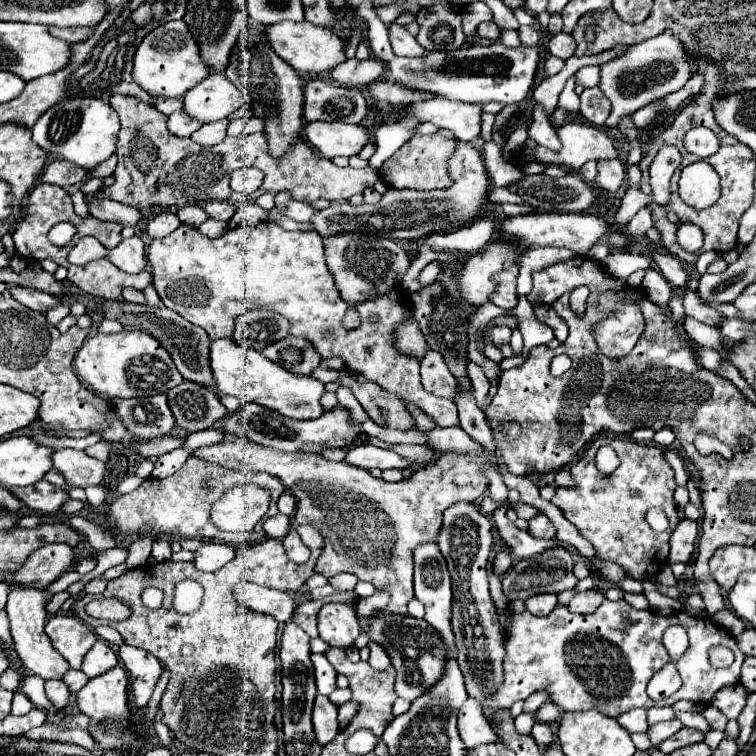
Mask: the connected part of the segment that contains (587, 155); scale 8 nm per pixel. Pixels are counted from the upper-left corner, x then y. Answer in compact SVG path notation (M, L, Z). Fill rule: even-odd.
M567 123L559 127L557 135L563 145L561 151L555 153L547 147L537 147L535 155L539 163L567 165L577 171L587 161L619 157L613 139L602 129L593 129L591 125Z

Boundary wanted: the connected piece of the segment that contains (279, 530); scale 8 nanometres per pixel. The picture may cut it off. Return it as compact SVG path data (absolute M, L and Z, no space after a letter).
M277 513L275 517L269 517L263 523L263 529L265 529L267 537L273 537L273 539L283 539L287 535L289 527L291 527L291 517L289 515L281 515L281 513Z

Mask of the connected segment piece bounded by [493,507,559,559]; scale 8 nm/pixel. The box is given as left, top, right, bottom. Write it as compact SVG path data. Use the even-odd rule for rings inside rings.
M497 509L493 513L493 521L499 529L499 535L501 539L507 543L507 547L511 549L511 553L519 559L527 559L527 557L533 557L537 553L543 553L545 549L553 549L559 545L559 541L539 541L537 537L531 537L527 531L521 531L513 525L513 521L507 519L507 509Z

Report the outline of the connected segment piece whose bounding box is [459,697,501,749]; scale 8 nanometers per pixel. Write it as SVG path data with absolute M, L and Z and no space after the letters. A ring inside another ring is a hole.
M469 697L459 713L459 735L467 749L473 749L477 745L485 743L501 743L501 737L497 737L495 729L489 725L489 721L483 717L481 705Z

